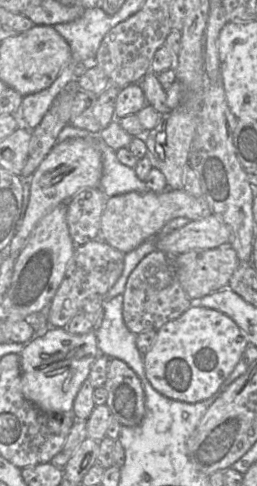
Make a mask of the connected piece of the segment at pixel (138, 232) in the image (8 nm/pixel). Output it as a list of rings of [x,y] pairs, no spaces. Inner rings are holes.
[[[166,188],[163,192],[131,191],[109,197],[101,215],[99,238],[112,247],[128,253],[150,238],[156,238],[163,226],[177,217],[192,220],[202,219],[211,215],[211,209],[203,196],[196,197],[184,189]]]

